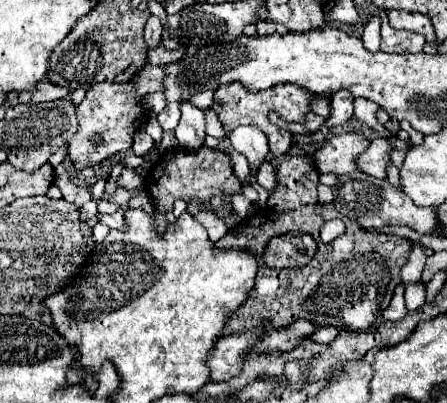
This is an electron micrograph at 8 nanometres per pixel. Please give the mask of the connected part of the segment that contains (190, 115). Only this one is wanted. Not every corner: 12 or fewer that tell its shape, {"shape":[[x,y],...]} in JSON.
{"shape":[[182,104],[180,148],[196,152],[206,140],[204,112]]}

